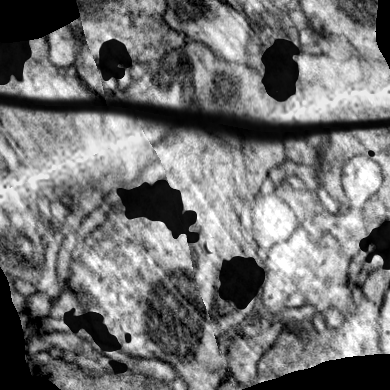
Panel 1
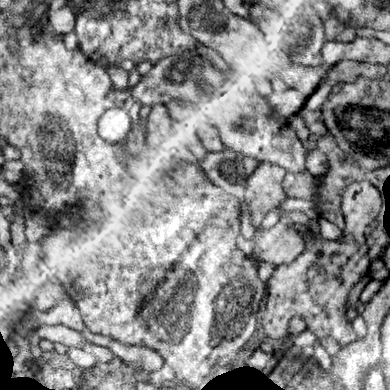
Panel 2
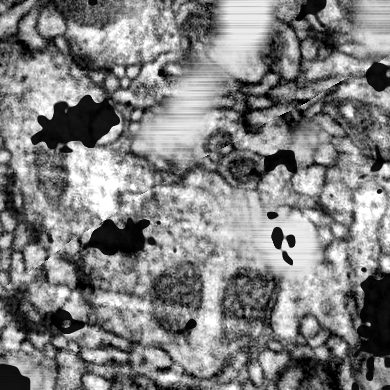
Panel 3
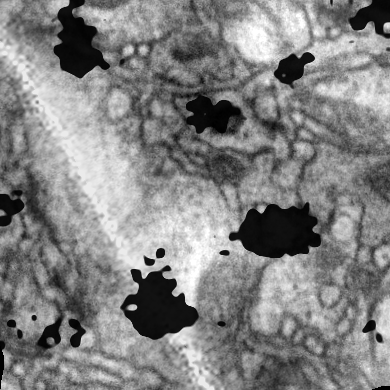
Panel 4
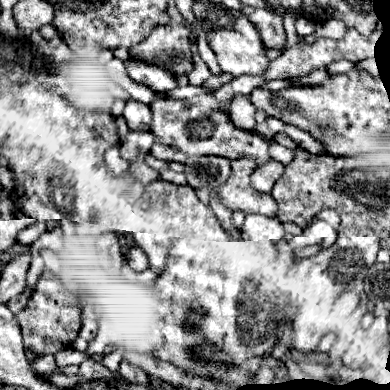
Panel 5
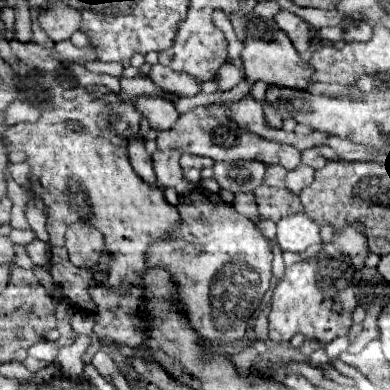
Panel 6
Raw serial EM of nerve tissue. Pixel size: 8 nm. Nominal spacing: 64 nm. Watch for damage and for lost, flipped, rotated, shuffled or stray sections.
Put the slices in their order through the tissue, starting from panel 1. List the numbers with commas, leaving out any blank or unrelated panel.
1, 2, 3, 4, 5, 6

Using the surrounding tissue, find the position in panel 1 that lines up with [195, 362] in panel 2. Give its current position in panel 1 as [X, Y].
[206, 373]

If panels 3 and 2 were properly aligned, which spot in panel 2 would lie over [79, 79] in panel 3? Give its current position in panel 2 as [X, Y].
[88, 76]

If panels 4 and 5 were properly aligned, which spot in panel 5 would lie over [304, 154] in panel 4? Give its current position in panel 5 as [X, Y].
[281, 160]

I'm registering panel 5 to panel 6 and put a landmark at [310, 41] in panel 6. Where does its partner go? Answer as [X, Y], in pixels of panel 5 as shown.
[281, 35]

